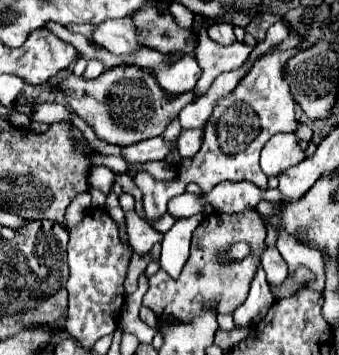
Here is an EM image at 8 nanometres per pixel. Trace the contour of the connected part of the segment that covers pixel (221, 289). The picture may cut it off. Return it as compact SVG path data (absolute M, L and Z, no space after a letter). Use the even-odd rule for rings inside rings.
M244 210L236 214L212 214L204 218L192 236L192 248L190 258L182 268L182 274L174 280L164 270L158 270L154 276L150 276L150 288L144 296L142 306L150 308L160 320L174 318L178 322L190 322L196 314L202 312L206 304L214 306L218 314L232 314L234 308L238 308L250 290L250 282L256 274L258 256L264 250L264 238L266 230L262 224L262 218L256 210ZM234 242L248 242L254 248L254 254L250 254L242 262L234 262L228 266L220 266L214 258L214 252L222 246L230 246Z

